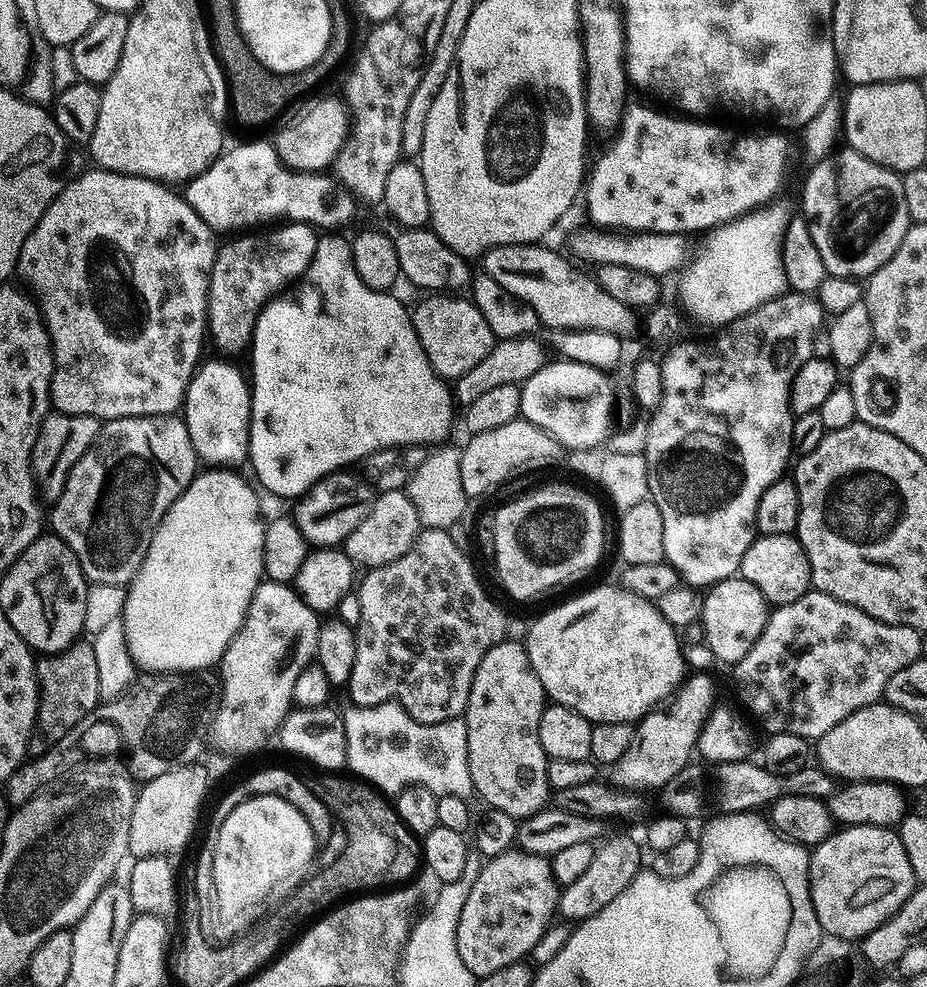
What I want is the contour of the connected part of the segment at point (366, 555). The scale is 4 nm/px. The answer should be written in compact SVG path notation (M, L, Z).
M407 491L380 492L372 501L368 517L344 539L342 550L352 559L353 565L360 567L361 564L361 569L381 568L409 552L421 531L419 512Z

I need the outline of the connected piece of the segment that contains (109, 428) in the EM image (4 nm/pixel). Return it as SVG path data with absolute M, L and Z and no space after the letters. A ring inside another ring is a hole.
M179 415L127 416L126 418L118 418L117 420L109 420L103 427L101 427L99 436L97 436L93 444L86 450L86 454L82 454L82 458L78 458L78 462L72 467L70 474L66 478L66 486L62 490L62 494L51 505L51 531L55 533L55 535L61 536L66 542L66 546L70 546L70 550L74 550L74 554L82 566L85 577L87 577L91 583L127 585L132 577L135 576L136 571L144 565L148 547L152 541L152 536L156 532L156 527L160 525L160 519L166 514L166 510L170 510L170 506L177 500L177 498L184 493L185 486L192 481L192 478L196 475L197 471L198 457L194 450L194 446L190 442L188 427L184 425L184 421Z

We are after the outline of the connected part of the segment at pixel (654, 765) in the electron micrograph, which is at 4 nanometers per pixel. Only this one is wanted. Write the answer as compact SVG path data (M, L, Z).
M706 673L691 676L672 693L667 706L657 707L635 725L634 742L630 742L626 754L622 754L620 761L614 765L614 780L619 787L629 790L660 790L693 759L700 743L700 731L704 729L717 701L716 684Z

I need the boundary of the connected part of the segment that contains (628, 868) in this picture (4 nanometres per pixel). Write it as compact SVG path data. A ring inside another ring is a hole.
M616 836L613 840L607 840L599 845L601 848L597 847L593 851L586 874L582 874L578 882L570 882L559 893L559 915L564 915L571 922L589 920L591 916L601 912L606 905L614 902L614 898L618 898L618 894L622 894L622 890L626 890L626 886L630 886L630 882L641 871L639 843L636 845L628 836Z

